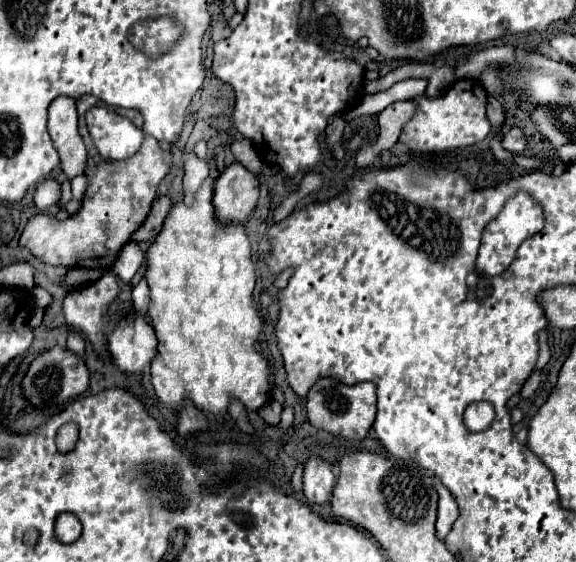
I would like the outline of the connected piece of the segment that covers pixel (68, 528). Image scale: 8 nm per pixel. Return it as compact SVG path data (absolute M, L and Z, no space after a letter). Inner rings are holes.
M60 514L56 520L56 536L60 542L74 542L82 534L82 524L76 516L72 514Z

